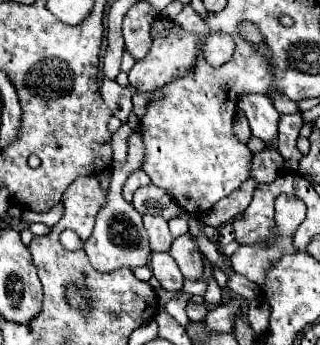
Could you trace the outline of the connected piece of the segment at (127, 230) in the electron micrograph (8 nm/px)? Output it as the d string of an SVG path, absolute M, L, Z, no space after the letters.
M131 132L129 136L129 152L127 152L127 160L111 170L111 182L107 188L107 200L101 206L97 218L95 218L95 230L91 234L91 238L86 240L82 245L83 250L87 252L91 266L99 272L111 272L117 268L135 268L135 266L143 266L149 260L149 244L147 244L147 236L145 236L145 228L141 222L141 214L133 208L133 204L127 204L127 200L123 198L121 190L123 190L123 182L127 180L127 174L131 174L131 170L139 170L143 168L143 136L139 132Z

